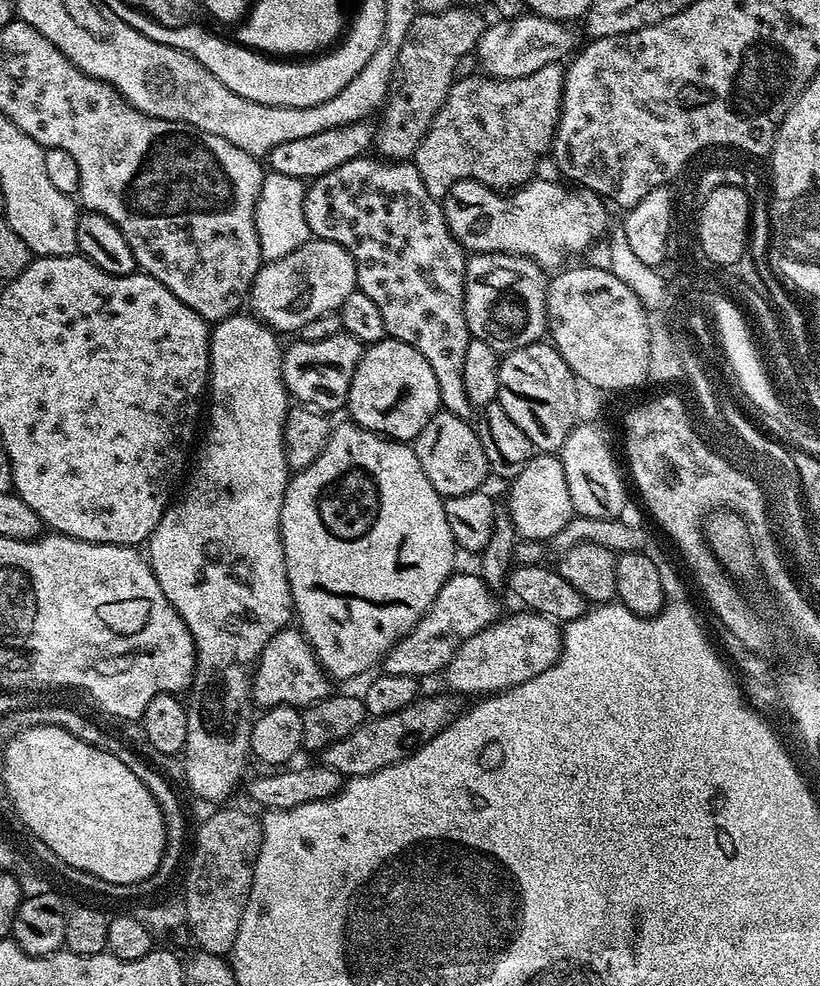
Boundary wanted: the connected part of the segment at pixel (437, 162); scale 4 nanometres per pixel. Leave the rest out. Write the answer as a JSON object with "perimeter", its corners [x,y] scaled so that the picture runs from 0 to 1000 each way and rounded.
{"perimeter":[[[682,64],[667,65],[661,71],[651,71],[651,75],[621,81],[607,81],[594,75],[557,80],[544,103],[539,103],[539,112],[534,112],[529,124],[524,124],[524,132],[520,132],[520,140],[515,140],[505,159],[510,176],[515,176],[515,185],[520,185],[520,193],[524,193],[532,203],[540,204],[549,189],[560,183],[580,183],[606,193],[628,193],[650,182],[654,165],[670,157],[683,123],[689,74],[683,68]]]}

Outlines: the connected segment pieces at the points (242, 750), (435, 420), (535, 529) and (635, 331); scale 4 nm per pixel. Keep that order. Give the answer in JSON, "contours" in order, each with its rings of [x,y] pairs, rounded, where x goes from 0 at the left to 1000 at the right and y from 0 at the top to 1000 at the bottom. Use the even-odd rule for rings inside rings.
{"contours":[[[[289,318],[287,320],[278,320],[276,324],[267,326],[257,334],[257,345],[255,347],[255,382],[256,382],[256,404],[259,400],[259,411],[252,411],[251,420],[254,416],[254,439],[249,442],[249,451],[244,454],[244,463],[239,467],[239,476],[234,479],[234,484],[229,487],[229,492],[224,495],[224,500],[216,502],[213,506],[209,508],[207,513],[198,521],[198,525],[191,531],[191,535],[187,538],[185,543],[180,545],[178,549],[178,567],[185,574],[185,582],[193,586],[193,594],[198,594],[198,602],[202,602],[202,606],[210,612],[215,617],[216,623],[222,627],[222,631],[227,631],[227,635],[232,639],[234,644],[234,650],[239,653],[239,676],[237,678],[237,685],[232,695],[232,703],[234,702],[234,707],[228,707],[227,717],[229,720],[229,743],[227,744],[227,757],[222,764],[223,770],[229,770],[224,775],[224,787],[229,790],[229,795],[234,798],[234,803],[239,807],[245,807],[249,811],[268,811],[263,813],[273,813],[278,806],[288,799],[288,794],[293,791],[293,786],[298,783],[298,778],[301,777],[302,771],[305,772],[305,764],[307,758],[305,757],[305,740],[307,739],[307,731],[310,729],[310,698],[305,693],[305,677],[304,675],[311,674],[317,668],[317,664],[322,662],[322,656],[328,653],[334,647],[337,641],[343,641],[344,638],[352,636],[359,629],[359,618],[356,615],[356,599],[354,598],[354,590],[351,589],[351,579],[346,573],[346,555],[341,549],[341,518],[344,517],[344,509],[346,508],[346,502],[351,496],[351,488],[354,486],[354,476],[351,473],[351,466],[346,459],[346,429],[351,423],[351,415],[354,413],[354,403],[351,401],[351,394],[346,390],[346,384],[344,383],[344,363],[346,358],[344,356],[344,348],[341,349],[343,342],[338,340],[333,334],[328,333],[327,330],[321,329],[318,325],[312,324],[311,320],[306,318]]],[[[540,416],[530,418],[515,432],[505,447],[507,463],[529,497],[538,504],[562,503],[587,498],[598,487],[598,476],[593,469],[593,456],[583,444],[579,433],[572,427]]],[[[650,461],[649,467],[641,469],[641,477],[637,477],[637,481],[622,488],[621,495],[624,496],[620,499],[617,511],[624,520],[630,545],[667,550],[700,522],[695,509],[695,493],[690,493],[690,477],[682,461]]],[[[698,271],[679,275],[668,286],[666,310],[672,348],[683,357],[683,362],[693,368],[699,381],[716,385],[738,399],[778,392],[785,384],[791,384],[793,374],[796,372],[791,316],[778,298],[773,298],[773,294],[763,290],[763,286],[754,286],[754,282],[749,282],[749,278],[740,272]]]]}

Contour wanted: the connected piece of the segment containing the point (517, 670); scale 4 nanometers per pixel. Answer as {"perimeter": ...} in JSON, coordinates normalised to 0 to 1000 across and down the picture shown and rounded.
{"perimeter":[[[633,619],[626,625],[616,624],[595,637],[590,637],[583,643],[568,647],[556,658],[556,662],[549,667],[546,676],[539,683],[539,689],[548,703],[557,707],[580,706],[576,708],[594,708],[601,704],[629,698],[633,694],[648,694],[651,688],[665,685],[676,675],[678,668],[683,666],[685,641],[679,630],[671,629],[666,625],[657,625],[654,621]]]}

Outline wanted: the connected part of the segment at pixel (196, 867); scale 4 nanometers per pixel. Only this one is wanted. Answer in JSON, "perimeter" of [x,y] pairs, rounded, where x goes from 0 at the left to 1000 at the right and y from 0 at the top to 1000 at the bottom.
{"perimeter":[[[268,817],[265,824],[259,824],[249,833],[244,836],[244,841],[239,844],[239,857],[233,857],[232,867],[227,872],[227,880],[229,876],[229,885],[224,888],[224,902],[222,902],[222,908],[224,910],[224,918],[227,919],[227,931],[229,932],[229,943],[233,952],[239,953],[238,960],[245,966],[255,966],[262,970],[277,971],[283,965],[285,959],[285,951],[290,951],[290,939],[295,939],[295,927],[300,923],[300,915],[302,914],[302,908],[307,902],[307,887],[310,886],[310,878],[312,877],[312,871],[315,870],[315,862],[317,861],[317,855],[320,854],[320,836],[316,831],[312,832],[302,824],[296,824],[293,819],[273,819],[278,817]]]}

